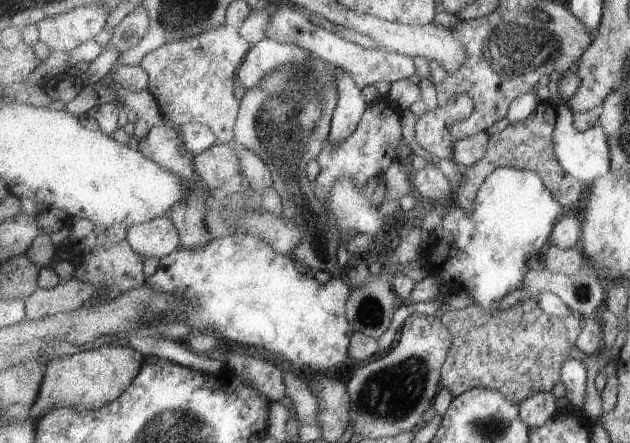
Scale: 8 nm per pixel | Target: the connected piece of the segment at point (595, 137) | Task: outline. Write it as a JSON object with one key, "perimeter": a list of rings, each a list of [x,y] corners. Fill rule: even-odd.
{"perimeter":[[[560,103],[556,106],[558,120],[554,124],[554,134],[552,134],[552,150],[554,157],[562,170],[571,174],[572,177],[579,178],[592,186],[593,182],[600,177],[606,177],[612,169],[612,156],[610,150],[609,136],[604,127],[600,124],[587,131],[579,131],[574,122],[574,113],[567,103]]]}

